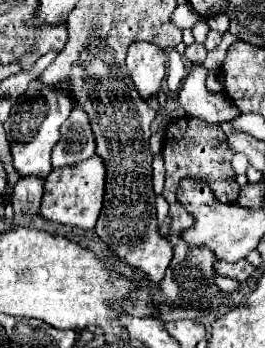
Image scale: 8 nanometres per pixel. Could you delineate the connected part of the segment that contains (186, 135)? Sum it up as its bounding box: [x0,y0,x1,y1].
[161,116,239,202]

